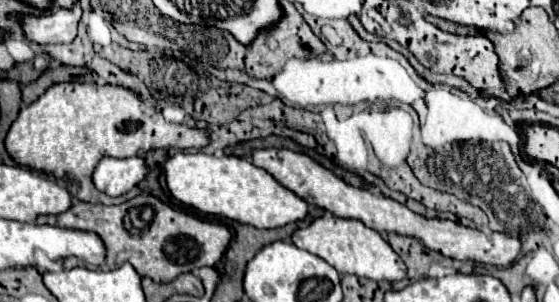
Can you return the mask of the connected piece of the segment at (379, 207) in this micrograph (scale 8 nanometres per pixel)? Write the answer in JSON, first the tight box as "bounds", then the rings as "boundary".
{"bounds":[252,148,520,266],"boundary":[[[264,148],[264,150],[254,150],[252,152],[252,164],[258,168],[264,168],[270,172],[284,188],[292,190],[296,196],[304,198],[310,204],[316,204],[318,208],[324,208],[332,212],[334,216],[340,218],[354,218],[364,222],[368,228],[378,230],[380,234],[384,232],[396,232],[396,234],[406,234],[406,236],[416,236],[422,240],[430,250],[440,252],[446,258],[456,258],[456,260],[472,260],[472,262],[482,262],[482,264],[494,264],[494,266],[506,266],[516,260],[520,252],[520,240],[510,238],[500,232],[490,232],[484,234],[482,230],[476,228],[466,228],[462,224],[450,222],[450,220],[438,220],[438,218],[424,218],[408,210],[406,206],[394,202],[392,198],[372,194],[364,188],[354,188],[334,176],[330,170],[314,162],[310,156],[292,152],[286,148]]]}

